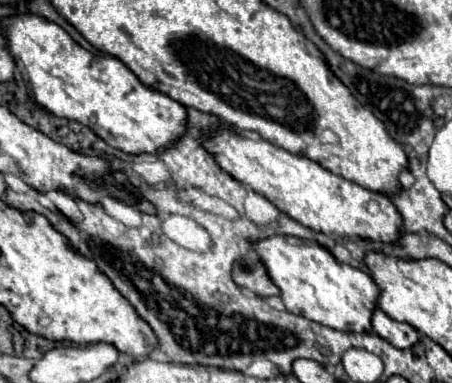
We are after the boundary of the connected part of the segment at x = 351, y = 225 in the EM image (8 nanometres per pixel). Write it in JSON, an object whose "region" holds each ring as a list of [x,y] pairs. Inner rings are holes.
{"region":[[[216,131],[204,141],[204,147],[216,157],[216,163],[254,189],[282,213],[318,233],[336,233],[342,239],[370,239],[378,243],[396,243],[402,237],[402,215],[382,193],[370,191],[344,177],[330,173],[316,161],[284,151],[270,141],[252,141],[230,131]]]}

